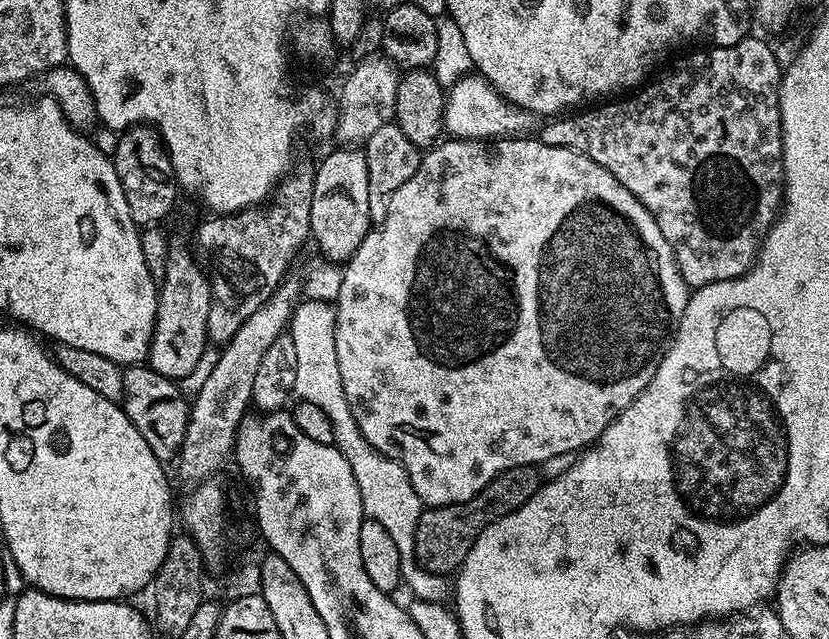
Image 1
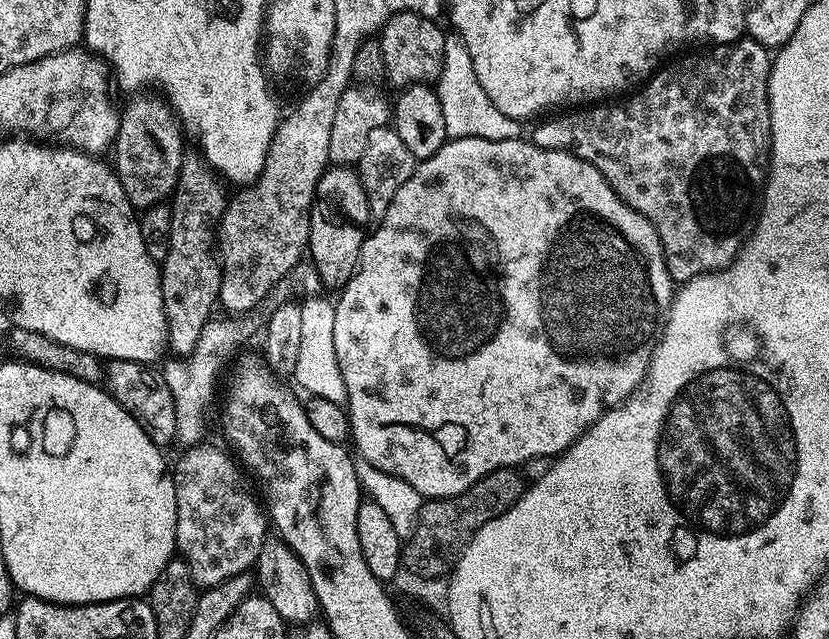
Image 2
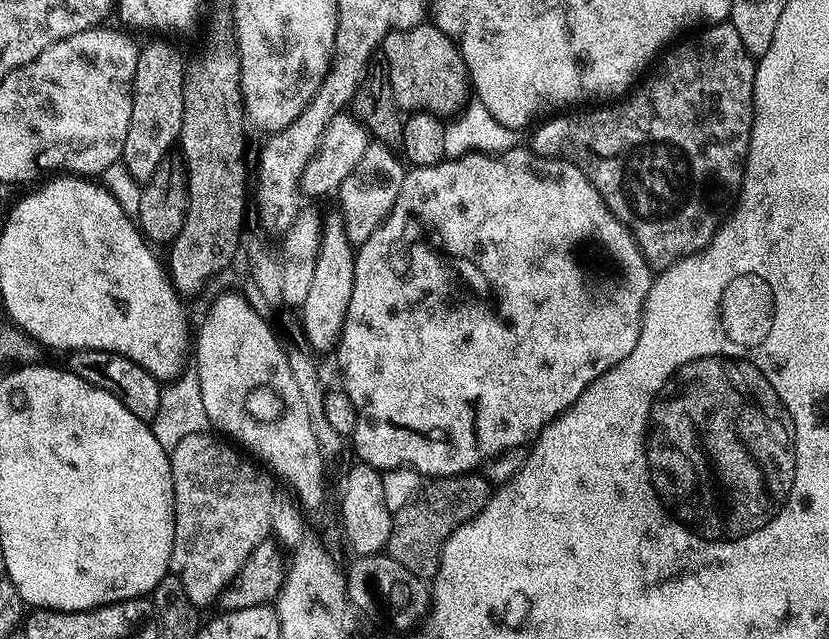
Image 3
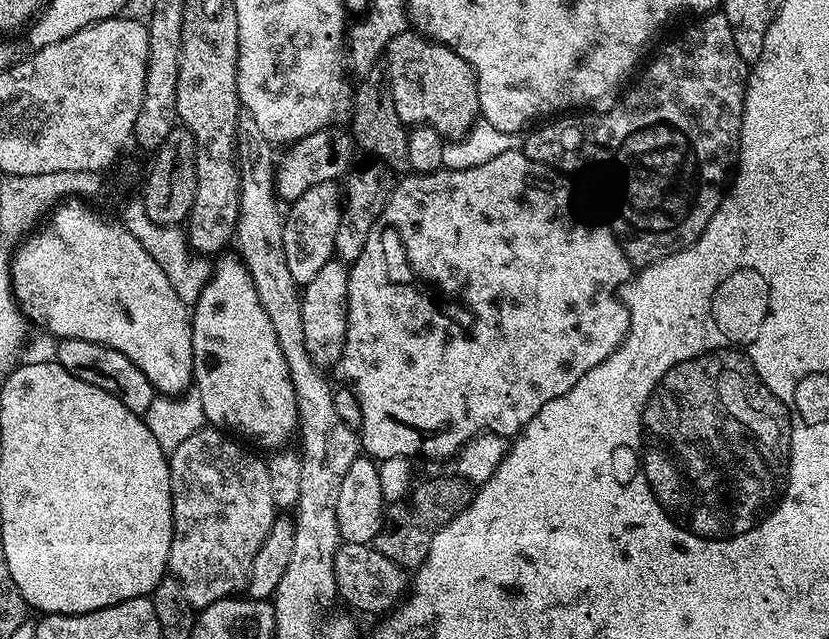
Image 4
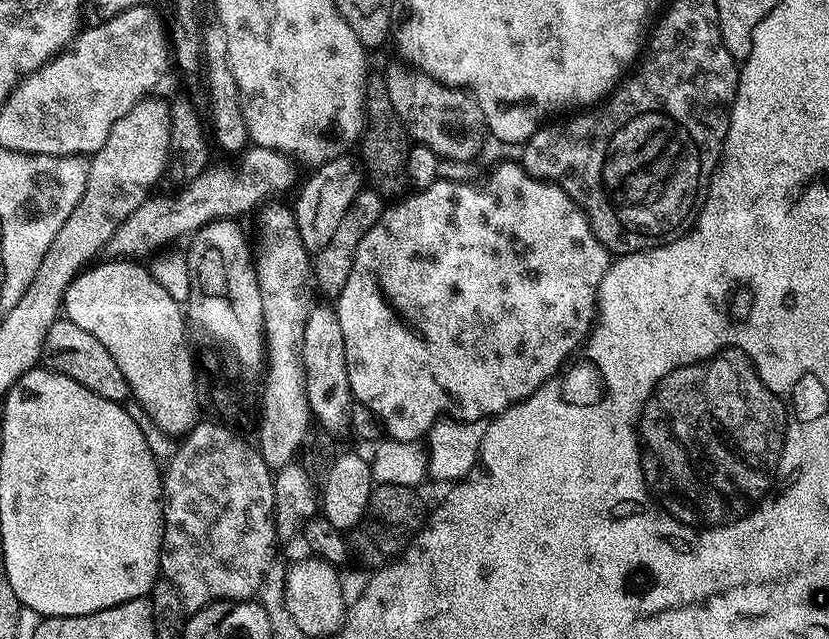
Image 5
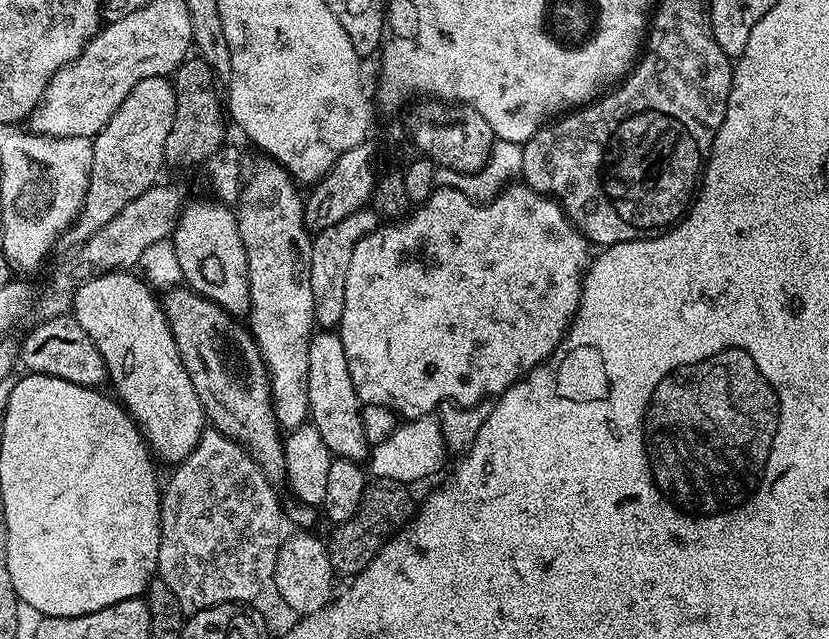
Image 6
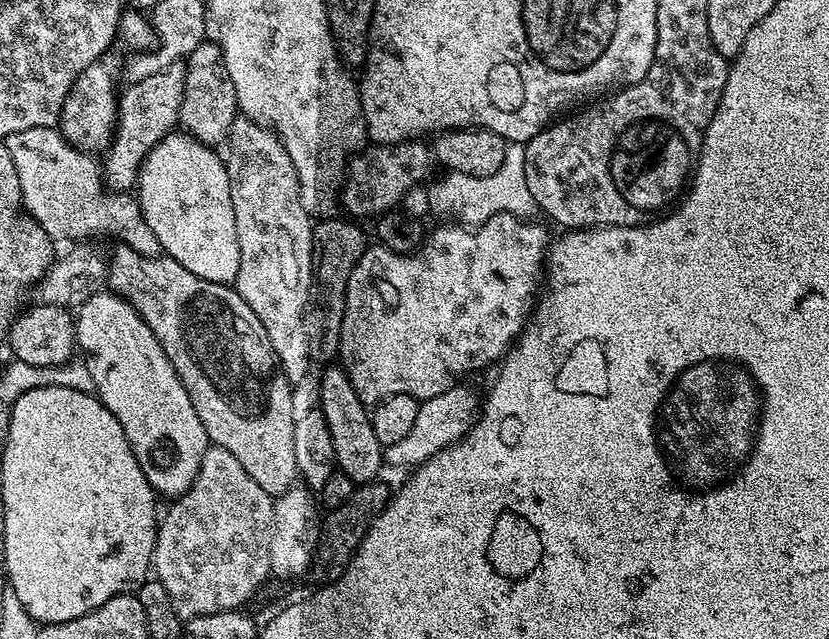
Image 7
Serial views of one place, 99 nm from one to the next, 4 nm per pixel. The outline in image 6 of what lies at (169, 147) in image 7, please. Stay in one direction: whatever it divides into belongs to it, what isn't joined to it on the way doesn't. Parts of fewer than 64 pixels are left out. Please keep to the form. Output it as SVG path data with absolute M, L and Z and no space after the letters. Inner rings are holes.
M223 203L192 204L181 211L180 219L177 220L175 229L170 237L177 250L178 263L183 272L183 283L200 296L207 296L210 302L218 307L224 308L227 312L240 314L249 311L248 303L248 263L246 262L246 250L240 246L240 235L238 226L234 223L234 212L231 207Z

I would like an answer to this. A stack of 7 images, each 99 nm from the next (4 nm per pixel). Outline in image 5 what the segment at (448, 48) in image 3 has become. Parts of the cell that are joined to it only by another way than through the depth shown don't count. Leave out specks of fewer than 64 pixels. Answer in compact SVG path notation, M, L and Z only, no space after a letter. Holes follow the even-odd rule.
M396 58L388 69L383 69L382 75L386 90L390 90L394 114L398 114L415 143L430 146L430 150L434 150L441 160L472 162L476 155L481 155L486 144L486 125L482 110L471 91L443 84L441 80L436 80L400 58Z

